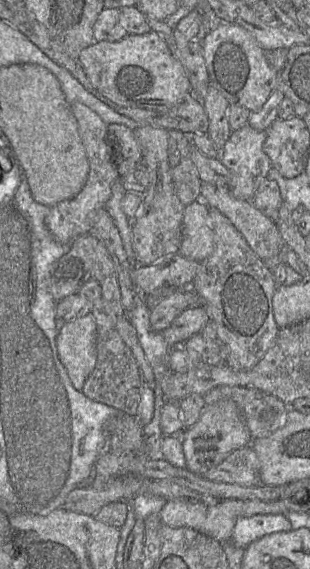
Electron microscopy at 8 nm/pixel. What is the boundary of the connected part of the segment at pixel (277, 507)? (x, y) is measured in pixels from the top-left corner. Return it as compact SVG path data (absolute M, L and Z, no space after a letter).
M167 500L159 512L161 523L171 528L187 527L204 534L222 544L230 542L236 521L240 517L266 514L288 514L282 502L219 500L215 503L189 503L181 500Z

